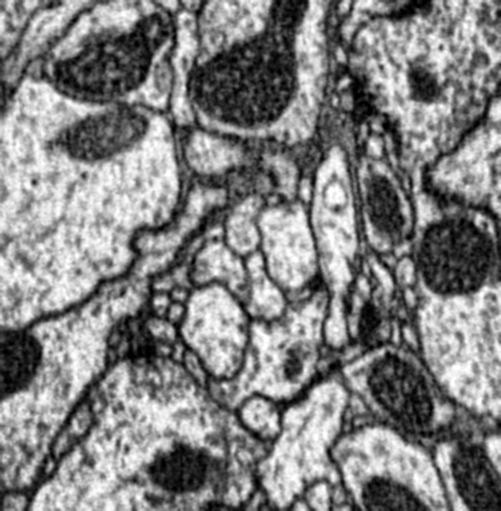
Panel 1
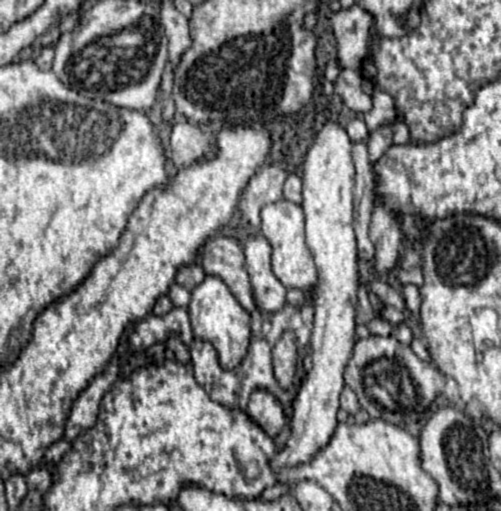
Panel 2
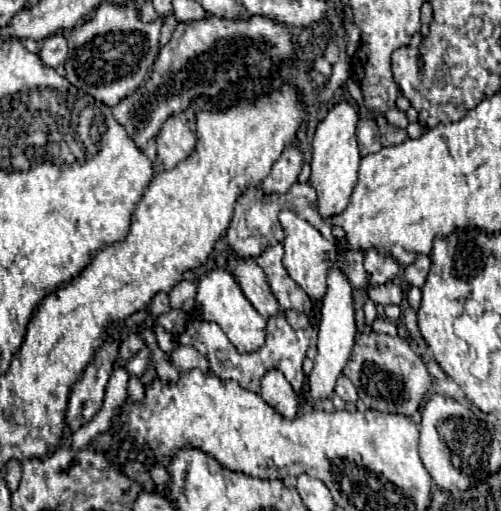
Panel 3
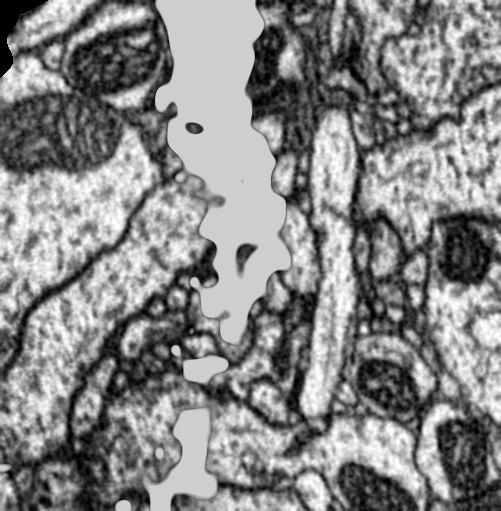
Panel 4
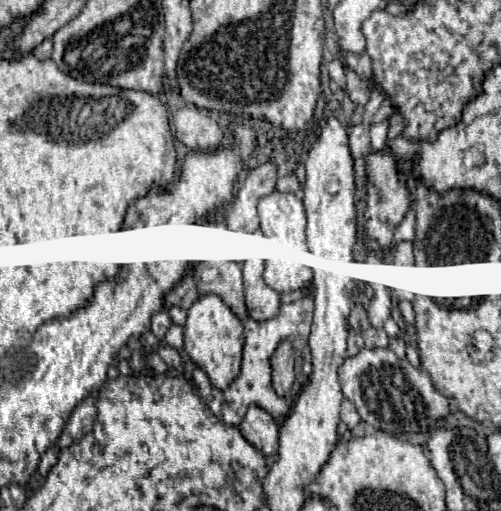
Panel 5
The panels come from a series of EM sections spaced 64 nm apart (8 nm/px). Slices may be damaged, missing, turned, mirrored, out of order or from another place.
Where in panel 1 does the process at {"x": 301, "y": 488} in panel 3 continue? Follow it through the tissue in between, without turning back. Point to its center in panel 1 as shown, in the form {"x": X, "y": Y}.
{"x": 320, "y": 497}

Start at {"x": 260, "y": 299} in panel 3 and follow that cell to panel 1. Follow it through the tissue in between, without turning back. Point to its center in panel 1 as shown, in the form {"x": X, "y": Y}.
{"x": 215, "y": 262}

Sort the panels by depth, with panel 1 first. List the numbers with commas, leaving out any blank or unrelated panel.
1, 5, 2, 4, 3

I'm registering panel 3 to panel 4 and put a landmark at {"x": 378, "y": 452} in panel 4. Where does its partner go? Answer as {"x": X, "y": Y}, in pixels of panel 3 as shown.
{"x": 381, "y": 453}

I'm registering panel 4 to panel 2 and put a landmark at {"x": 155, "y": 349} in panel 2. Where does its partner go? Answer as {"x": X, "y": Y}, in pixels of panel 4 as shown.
{"x": 151, "y": 350}

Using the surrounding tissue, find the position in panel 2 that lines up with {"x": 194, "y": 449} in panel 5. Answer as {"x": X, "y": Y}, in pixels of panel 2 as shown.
{"x": 191, "y": 439}

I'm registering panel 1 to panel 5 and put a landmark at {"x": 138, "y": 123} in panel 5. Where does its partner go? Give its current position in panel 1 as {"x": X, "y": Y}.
{"x": 139, "y": 144}

